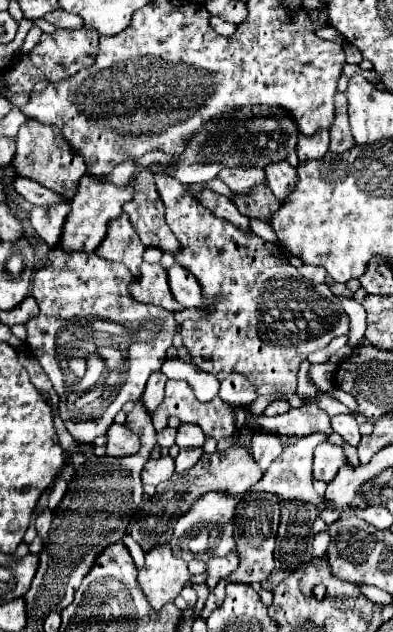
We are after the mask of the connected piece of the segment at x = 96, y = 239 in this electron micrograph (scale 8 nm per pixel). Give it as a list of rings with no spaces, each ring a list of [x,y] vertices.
[[[83,175],[77,195],[71,199],[71,213],[67,215],[67,221],[63,225],[63,235],[57,243],[57,249],[61,249],[63,253],[95,253],[97,245],[105,239],[109,219],[119,217],[123,203],[133,197],[131,183],[133,183],[133,179],[127,185],[117,187],[117,185],[99,181],[99,177]]]

